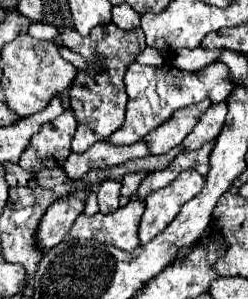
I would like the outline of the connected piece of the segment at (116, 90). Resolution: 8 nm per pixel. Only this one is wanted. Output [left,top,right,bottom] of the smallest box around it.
[55,23,145,153]

